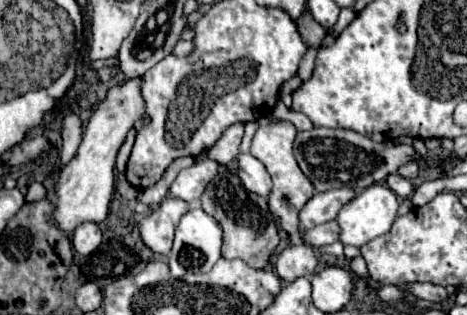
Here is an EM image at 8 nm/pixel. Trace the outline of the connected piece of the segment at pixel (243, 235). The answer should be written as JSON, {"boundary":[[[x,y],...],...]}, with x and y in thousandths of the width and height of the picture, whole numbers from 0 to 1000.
{"boundary":[[[471,524],[467,556],[450,575],[433,619],[433,663],[467,695],[480,727],[480,771],[475,771],[475,816],[480,822],[518,822],[527,841],[544,854],[565,854],[578,829],[578,810],[600,771],[591,695],[578,683],[574,638],[540,606],[518,594],[510,568],[505,524]]]}

